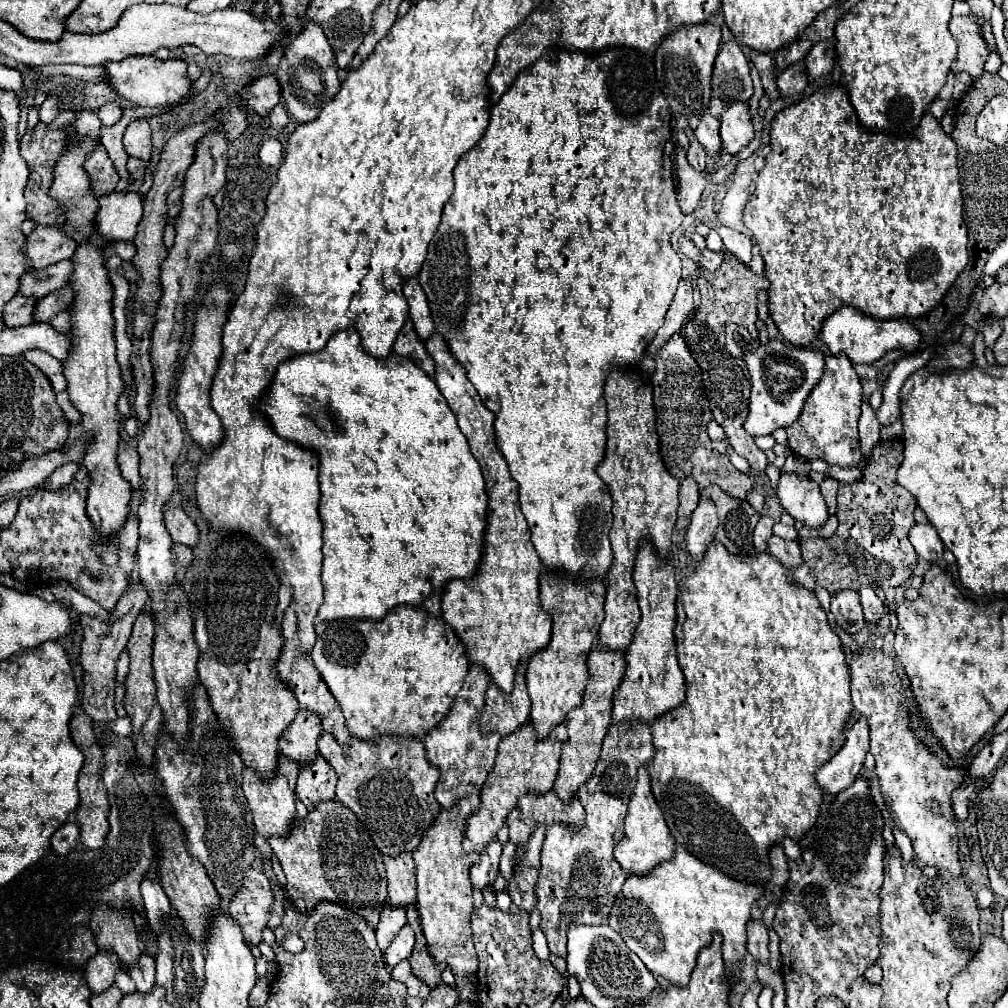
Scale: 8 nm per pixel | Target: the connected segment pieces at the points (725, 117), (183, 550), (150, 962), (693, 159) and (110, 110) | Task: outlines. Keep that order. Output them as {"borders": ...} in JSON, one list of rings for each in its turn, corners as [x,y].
{"borders":[[[[736,102],[736,104],[726,106],[720,122],[722,122],[720,124],[722,152],[726,152],[726,154],[738,154],[754,138],[748,104]]],[[[176,544],[176,546],[174,546],[174,554],[176,554],[176,560],[178,560],[184,568],[192,566],[192,562],[194,562],[194,554],[192,554],[190,548],[186,548],[186,546],[182,546],[182,544]]],[[[142,952],[138,964],[128,968],[128,974],[136,982],[138,992],[150,992],[154,986],[154,958],[148,952]]],[[[690,140],[690,148],[686,152],[686,158],[694,170],[704,170],[706,168],[706,152],[698,140]]],[[[108,102],[108,104],[104,104],[104,106],[100,108],[100,112],[98,112],[98,118],[102,120],[104,126],[116,124],[116,122],[121,119],[121,116],[122,109],[117,102]]]]}

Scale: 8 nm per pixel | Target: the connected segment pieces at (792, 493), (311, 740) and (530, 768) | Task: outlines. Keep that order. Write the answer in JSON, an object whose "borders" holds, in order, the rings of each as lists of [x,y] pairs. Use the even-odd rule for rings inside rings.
{"borders":[[[[782,472],[776,486],[776,496],[782,508],[794,520],[802,520],[808,528],[818,528],[828,520],[828,510],[820,494],[820,486],[808,476],[800,478],[796,474]]],[[[300,710],[296,718],[292,720],[290,728],[280,736],[278,746],[284,756],[290,760],[296,760],[298,764],[312,762],[318,752],[318,736],[320,736],[320,718],[314,712],[304,712]]],[[[530,720],[524,722],[512,734],[502,738],[502,742],[498,744],[496,764],[488,774],[484,788],[480,790],[480,808],[468,818],[468,828],[462,842],[466,852],[482,852],[486,844],[496,838],[496,832],[504,824],[510,810],[516,808],[520,796],[528,792],[539,794],[539,792],[552,790],[558,774],[560,752],[564,742],[566,742],[566,722],[560,722],[556,728],[552,728],[552,732],[542,740],[538,740]]]]}

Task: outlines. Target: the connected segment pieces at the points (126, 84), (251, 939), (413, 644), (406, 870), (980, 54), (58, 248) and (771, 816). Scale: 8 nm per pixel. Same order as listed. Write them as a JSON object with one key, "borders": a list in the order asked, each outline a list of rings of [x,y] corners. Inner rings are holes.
{"borders":[[[[128,56],[120,62],[112,62],[104,66],[106,78],[110,76],[112,90],[132,102],[134,106],[168,106],[176,104],[190,92],[192,82],[186,76],[186,62],[180,58],[174,60],[158,60],[154,56]]],[[[248,868],[244,872],[242,886],[234,894],[232,904],[228,904],[228,912],[242,926],[248,946],[260,944],[272,902],[274,898],[266,874],[258,868]]],[[[404,604],[392,608],[380,620],[332,620],[332,622],[320,622],[320,624],[316,624],[316,644],[314,644],[312,652],[310,652],[310,656],[314,660],[316,670],[320,672],[320,676],[324,678],[324,682],[328,684],[330,692],[334,694],[334,698],[338,700],[338,704],[342,706],[342,712],[346,716],[346,726],[350,730],[350,734],[360,736],[360,738],[372,738],[372,736],[378,736],[382,732],[384,734],[412,734],[412,736],[424,738],[446,716],[446,712],[450,710],[452,700],[458,694],[458,690],[462,688],[464,676],[466,676],[468,666],[470,666],[470,662],[466,658],[466,648],[458,640],[458,636],[452,630],[450,624],[446,624],[442,618],[434,618],[432,614],[428,614],[424,610],[424,606],[404,606]]],[[[412,852],[400,856],[382,856],[388,876],[388,898],[392,904],[408,906],[416,900],[416,868]]],[[[954,16],[950,20],[950,32],[958,42],[958,54],[952,62],[952,72],[968,72],[972,78],[984,72],[984,62],[988,58],[988,48],[978,32],[972,16]]],[[[36,226],[26,238],[24,254],[30,260],[30,270],[40,270],[74,254],[76,242],[56,226]]],[[[712,542],[708,546],[704,558],[698,562],[694,572],[682,582],[676,602],[678,606],[676,648],[678,648],[678,664],[686,676],[686,700],[680,706],[668,710],[666,714],[658,716],[650,724],[654,758],[646,764],[646,768],[652,782],[652,794],[660,810],[664,812],[666,824],[676,844],[682,844],[690,854],[694,854],[702,862],[748,884],[766,884],[768,878],[772,876],[772,866],[768,860],[768,850],[772,844],[778,844],[784,838],[792,838],[798,842],[816,822],[822,804],[822,790],[818,788],[814,774],[842,748],[844,726],[848,714],[852,712],[850,672],[846,656],[842,652],[840,638],[832,632],[828,618],[814,592],[792,580],[794,572],[788,572],[788,568],[784,568],[780,560],[776,560],[768,552],[758,552],[756,556],[736,556],[730,554],[720,542]]]]}

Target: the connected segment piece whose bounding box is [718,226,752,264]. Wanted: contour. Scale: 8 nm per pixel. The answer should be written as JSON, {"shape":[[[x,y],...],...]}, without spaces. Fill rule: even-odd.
{"shape":[[[718,228],[718,234],[722,238],[722,244],[724,244],[724,250],[726,252],[732,252],[740,262],[744,264],[750,264],[752,260],[752,242],[746,234],[738,234],[730,228]]]}

